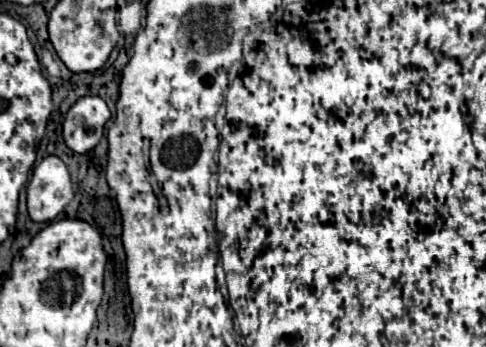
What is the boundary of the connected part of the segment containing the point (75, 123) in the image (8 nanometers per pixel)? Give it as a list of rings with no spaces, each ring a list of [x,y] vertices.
[[[92,95],[78,99],[70,107],[62,125],[66,145],[76,153],[86,153],[94,149],[100,143],[110,117],[112,113],[104,99]]]

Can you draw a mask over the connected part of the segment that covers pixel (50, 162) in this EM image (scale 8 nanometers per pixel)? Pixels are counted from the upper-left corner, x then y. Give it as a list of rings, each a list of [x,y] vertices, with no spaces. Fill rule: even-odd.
[[[50,155],[34,167],[26,197],[30,219],[36,223],[54,221],[64,211],[74,197],[74,189],[70,171],[60,157]]]

